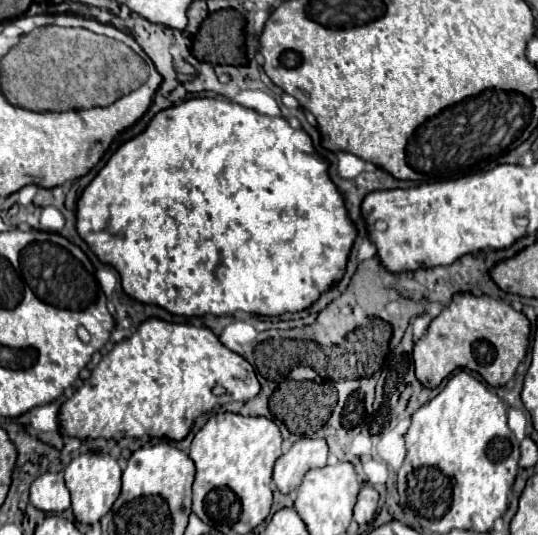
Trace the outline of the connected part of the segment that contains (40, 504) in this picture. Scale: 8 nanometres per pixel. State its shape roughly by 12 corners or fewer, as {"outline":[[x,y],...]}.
{"outline":[[63,472],[41,474],[31,484],[31,504],[65,512],[71,498]]}

